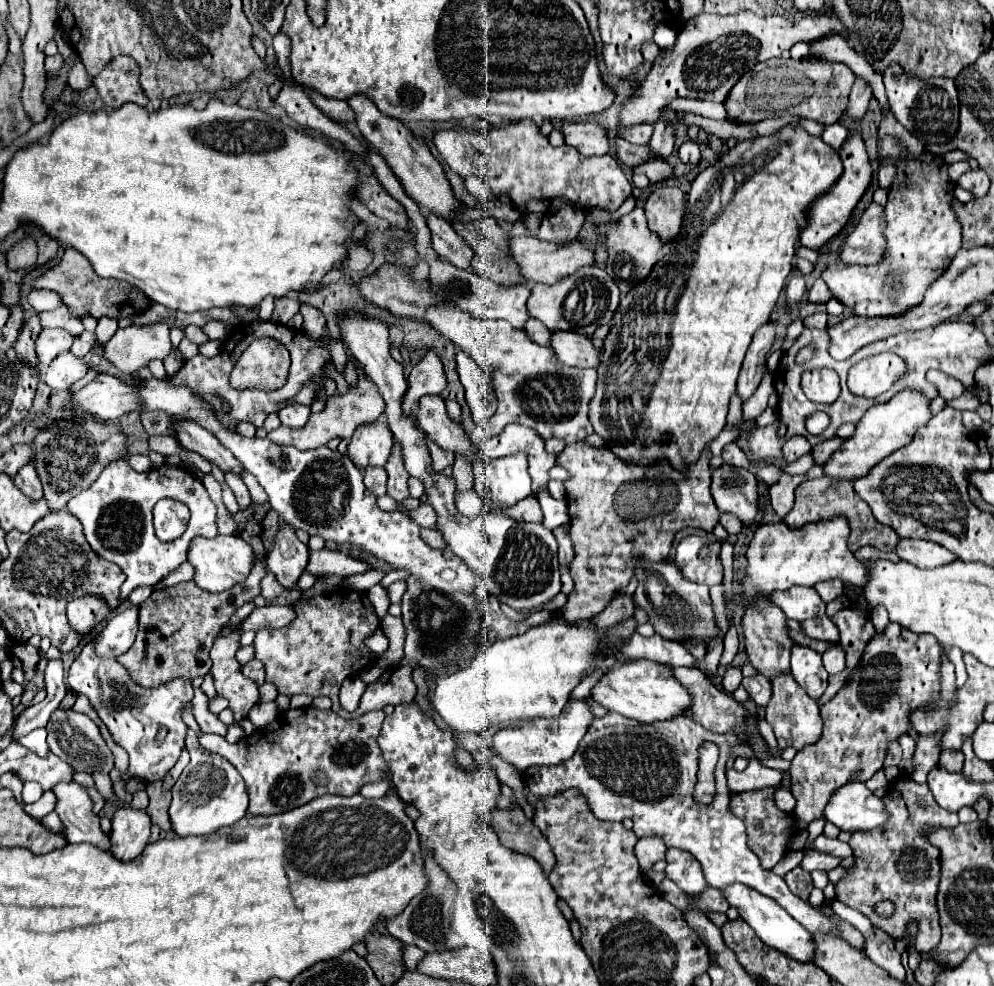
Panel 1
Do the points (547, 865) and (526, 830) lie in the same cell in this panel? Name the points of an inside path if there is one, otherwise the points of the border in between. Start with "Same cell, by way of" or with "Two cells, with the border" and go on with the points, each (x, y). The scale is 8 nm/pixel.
Same cell, by way of (540, 847)

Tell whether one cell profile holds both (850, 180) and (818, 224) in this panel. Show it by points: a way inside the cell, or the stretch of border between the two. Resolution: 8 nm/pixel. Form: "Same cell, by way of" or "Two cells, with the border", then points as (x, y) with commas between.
Same cell, by way of (840, 203)

